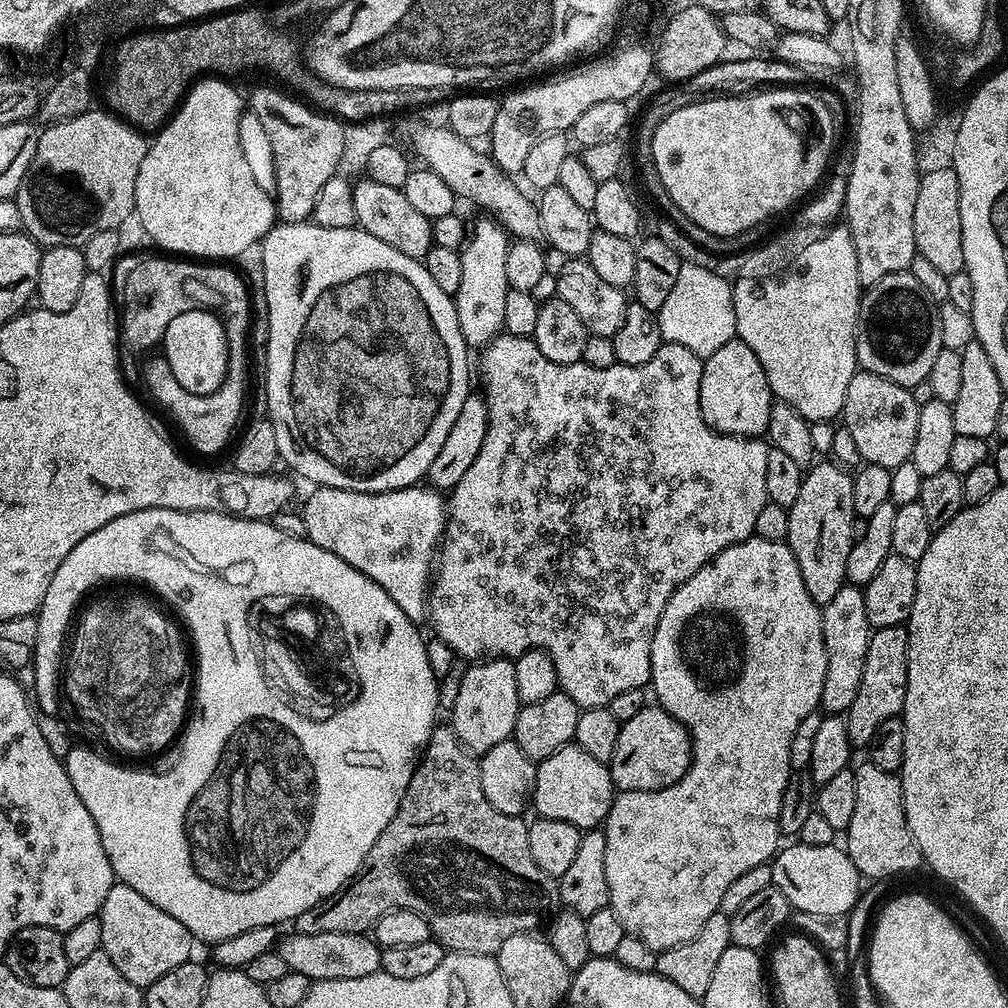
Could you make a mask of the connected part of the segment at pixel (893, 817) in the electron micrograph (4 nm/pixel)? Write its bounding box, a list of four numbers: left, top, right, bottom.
[846,762,921,882]

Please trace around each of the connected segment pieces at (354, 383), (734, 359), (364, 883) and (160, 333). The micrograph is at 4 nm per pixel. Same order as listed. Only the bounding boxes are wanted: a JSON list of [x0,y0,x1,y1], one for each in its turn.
[[259,222,470,492],[700,338,774,437],[294,726,560,956],[120,255,223,346]]

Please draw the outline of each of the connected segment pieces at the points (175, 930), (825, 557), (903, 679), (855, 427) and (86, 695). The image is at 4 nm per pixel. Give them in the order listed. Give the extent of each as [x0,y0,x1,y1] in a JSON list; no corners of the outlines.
[[98,883,194,990],[786,462,857,606],[846,624,908,746],[842,370,920,470],[62,596,194,756]]

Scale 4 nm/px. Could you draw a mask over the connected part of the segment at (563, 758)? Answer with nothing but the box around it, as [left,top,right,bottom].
[530,742,614,830]

